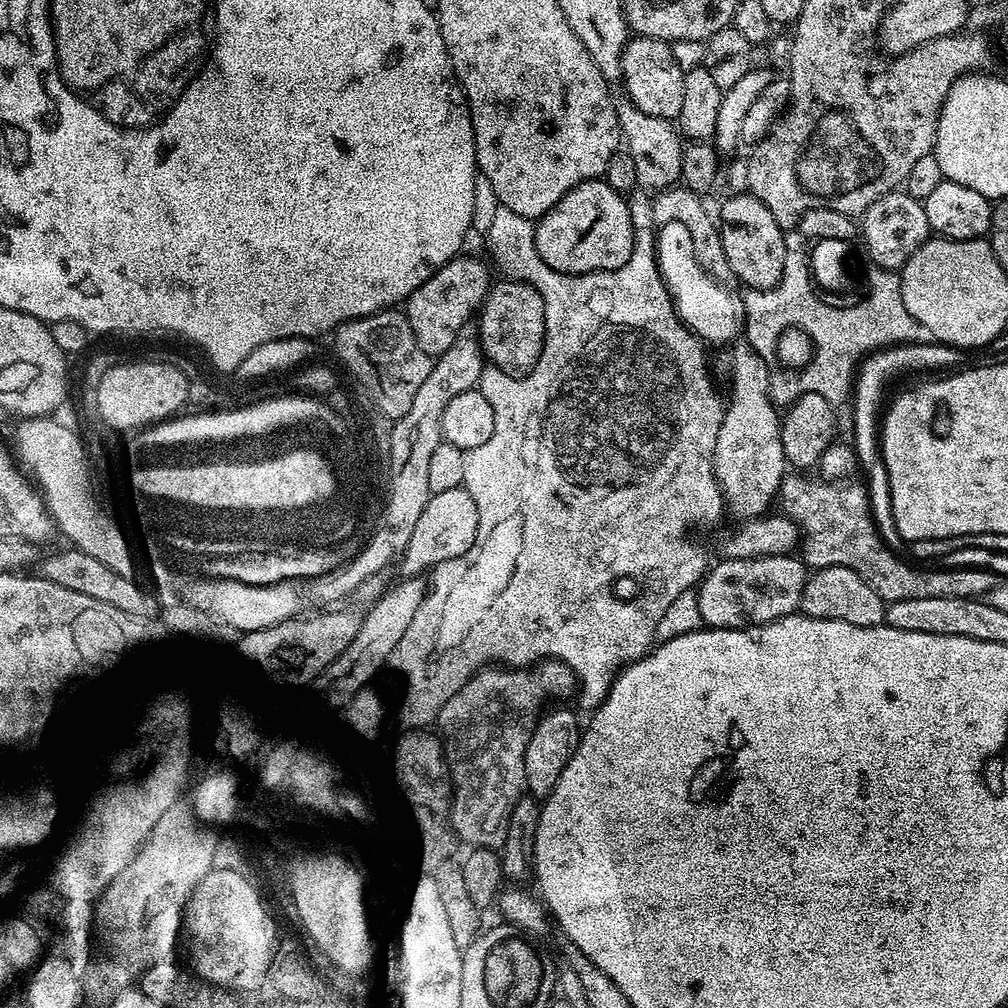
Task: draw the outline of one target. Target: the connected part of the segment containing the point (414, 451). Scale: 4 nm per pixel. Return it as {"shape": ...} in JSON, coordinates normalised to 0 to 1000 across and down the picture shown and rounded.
{"shape":[[[457,331],[438,353],[432,354],[427,371],[411,392],[407,407],[398,412],[389,425],[387,443],[393,447],[393,469],[387,472],[387,489],[389,493],[381,504],[381,520],[374,519],[366,531],[360,546],[350,552],[344,560],[323,567],[311,574],[308,581],[317,591],[345,591],[373,571],[389,555],[400,553],[405,545],[407,530],[415,522],[415,513],[423,506],[427,486],[427,454],[438,438],[438,411],[442,402],[454,391],[469,388],[475,382],[476,373],[480,370],[482,358],[476,338],[471,332]]]}

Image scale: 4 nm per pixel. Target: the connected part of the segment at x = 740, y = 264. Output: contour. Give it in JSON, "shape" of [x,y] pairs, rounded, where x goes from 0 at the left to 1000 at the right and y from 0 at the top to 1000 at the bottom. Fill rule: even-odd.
{"shape":[[[744,192],[726,194],[712,210],[712,225],[716,236],[716,248],[720,248],[720,260],[724,260],[727,275],[735,278],[742,288],[755,290],[770,286],[776,276],[780,260],[779,227],[768,220],[768,212]]]}

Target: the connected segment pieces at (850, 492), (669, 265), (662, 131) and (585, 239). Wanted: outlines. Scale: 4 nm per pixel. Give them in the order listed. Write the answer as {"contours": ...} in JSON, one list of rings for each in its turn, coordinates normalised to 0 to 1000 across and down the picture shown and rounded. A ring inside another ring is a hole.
{"contours":[[[[782,470],[779,471],[778,476],[775,478],[772,502],[774,500],[773,507],[777,511],[784,513],[786,517],[790,519],[790,523],[794,525],[796,529],[796,555],[803,564],[809,565],[812,563],[822,563],[823,562],[839,562],[843,565],[850,567],[860,579],[867,581],[867,585],[875,592],[878,597],[884,597],[886,595],[898,595],[899,593],[976,593],[979,592],[980,586],[987,583],[990,578],[990,572],[987,567],[977,567],[974,563],[938,563],[936,562],[929,562],[926,567],[920,567],[920,563],[909,562],[913,563],[904,563],[899,557],[893,556],[894,554],[890,549],[885,548],[877,540],[877,536],[873,533],[873,527],[869,525],[869,520],[865,516],[865,507],[863,506],[863,498],[861,497],[861,485],[857,483],[853,478],[826,478],[824,476],[815,476],[813,474],[807,474],[802,470]]],[[[662,217],[652,229],[649,241],[651,244],[651,262],[659,285],[663,287],[671,313],[697,340],[720,341],[727,340],[730,329],[736,325],[736,300],[733,295],[724,292],[709,275],[703,273],[692,260],[688,250],[688,240],[686,239],[685,228],[677,220]]],[[[622,97],[611,99],[611,114],[615,117],[618,146],[625,153],[625,157],[629,157],[634,186],[647,187],[646,188],[668,186],[675,179],[677,149],[679,148],[672,124],[666,119],[658,119],[633,109],[633,105],[629,105]]],[[[582,179],[573,185],[569,185],[556,197],[554,204],[550,204],[541,214],[531,219],[532,247],[542,260],[550,268],[558,272],[572,274],[582,270],[604,270],[613,268],[625,260],[625,252],[629,248],[632,227],[627,226],[627,210],[623,207],[620,195],[613,188],[603,184],[602,179]]]]}

